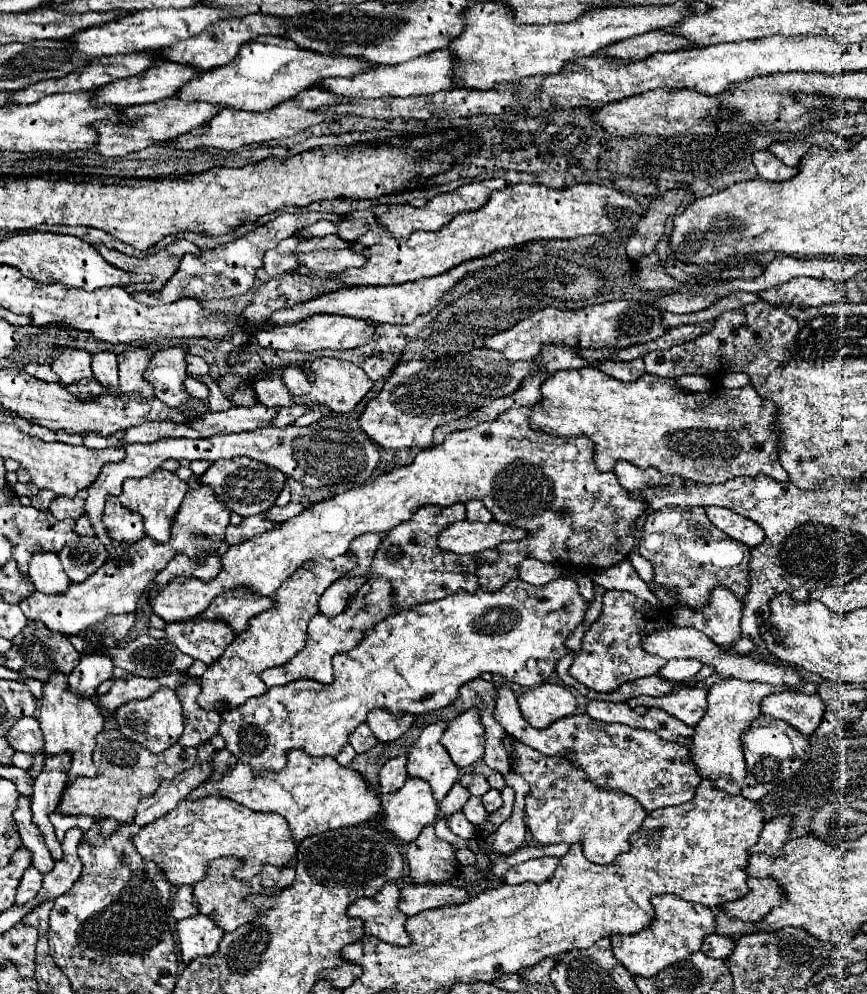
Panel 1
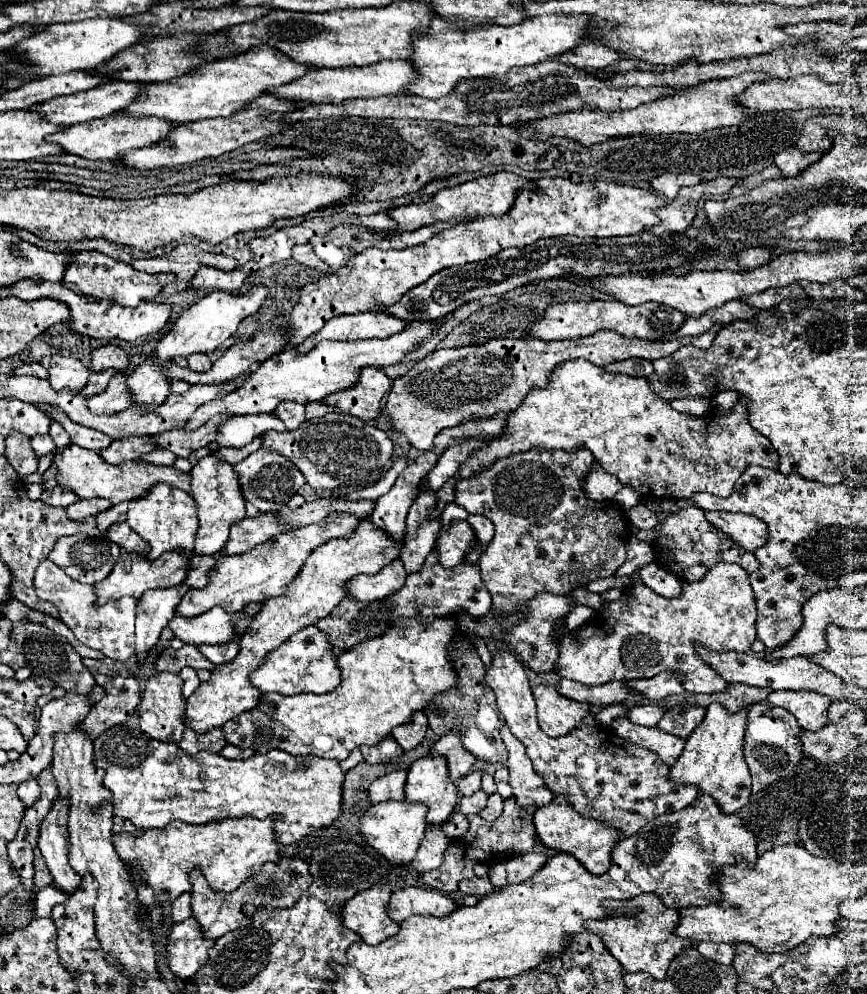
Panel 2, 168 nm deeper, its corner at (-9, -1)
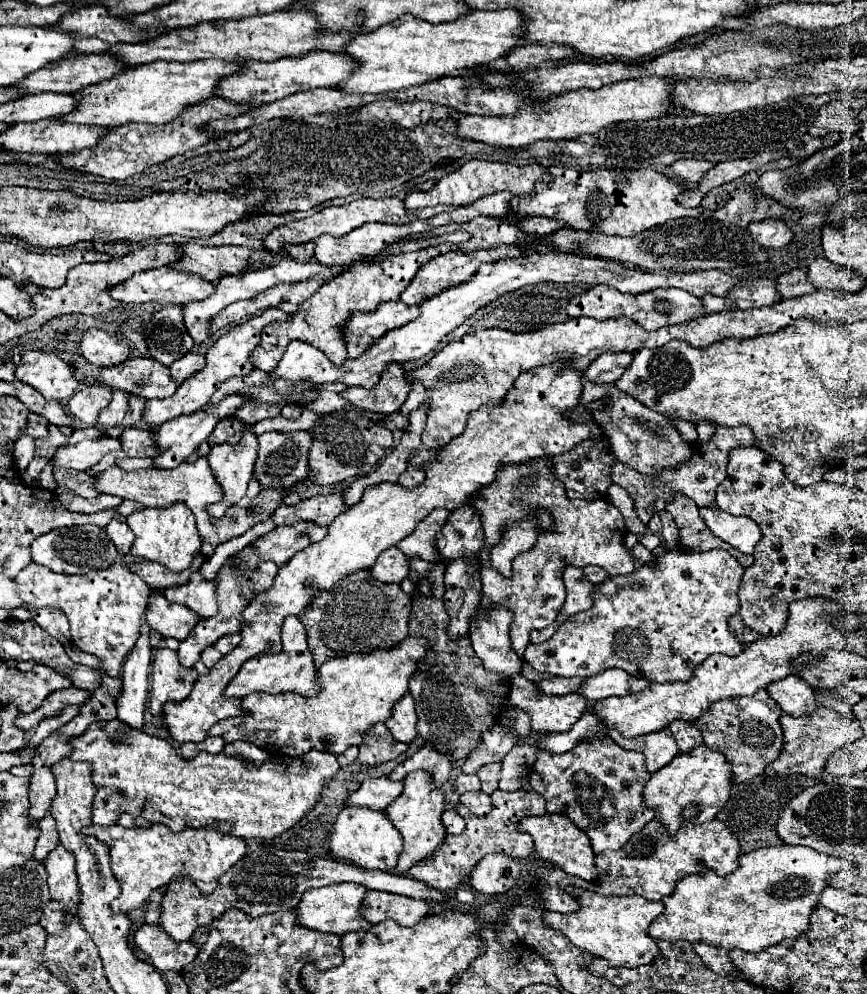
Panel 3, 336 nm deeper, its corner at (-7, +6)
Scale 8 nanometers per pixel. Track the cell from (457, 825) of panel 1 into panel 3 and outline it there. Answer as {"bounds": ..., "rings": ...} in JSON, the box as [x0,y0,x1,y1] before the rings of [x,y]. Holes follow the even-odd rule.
{"bounds":[441,810,465,834],"rings":[[[445,810],[443,816],[441,816],[441,822],[447,830],[447,834],[459,834],[461,830],[465,830],[465,822],[461,816],[453,814],[453,810]]]}

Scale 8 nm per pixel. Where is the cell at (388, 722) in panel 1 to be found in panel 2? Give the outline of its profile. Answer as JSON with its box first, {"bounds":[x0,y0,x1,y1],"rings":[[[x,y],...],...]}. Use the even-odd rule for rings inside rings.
{"bounds":[391,711,429,751],"rings":[[[417,711],[417,713],[413,715],[413,723],[405,723],[405,725],[393,729],[391,735],[393,735],[393,739],[401,745],[401,749],[409,751],[409,749],[417,747],[417,745],[425,739],[427,725],[429,725],[429,723],[427,723],[425,713],[423,713],[423,711]]]}

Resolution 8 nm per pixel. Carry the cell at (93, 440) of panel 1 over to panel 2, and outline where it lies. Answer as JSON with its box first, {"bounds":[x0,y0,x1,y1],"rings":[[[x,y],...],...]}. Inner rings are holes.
{"bounds":[57,413,113,451],"rings":[[[57,413],[57,421],[65,427],[65,431],[71,435],[71,443],[77,443],[83,449],[89,451],[101,451],[105,447],[109,447],[109,443],[113,439],[109,439],[105,433],[97,431],[97,429],[87,429],[83,425],[77,425],[73,421],[69,421],[69,417],[65,417],[65,413]]]}

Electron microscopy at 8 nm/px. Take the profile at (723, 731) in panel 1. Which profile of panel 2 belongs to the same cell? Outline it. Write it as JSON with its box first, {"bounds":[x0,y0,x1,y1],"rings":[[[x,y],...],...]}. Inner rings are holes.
{"bounds":[671,703,751,813],"rings":[[[711,703],[707,707],[707,717],[697,727],[697,733],[687,739],[681,757],[671,767],[673,781],[697,785],[701,793],[713,795],[725,813],[737,813],[751,797],[751,773],[743,757],[747,717],[749,705],[729,713],[721,703]]]}

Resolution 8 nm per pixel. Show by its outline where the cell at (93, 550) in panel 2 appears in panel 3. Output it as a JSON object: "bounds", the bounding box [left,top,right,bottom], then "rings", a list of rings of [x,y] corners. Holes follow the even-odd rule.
{"bounds":[31,526,117,574],"rings":[[[65,526],[49,530],[31,542],[31,558],[33,562],[47,566],[53,572],[61,574],[87,574],[89,570],[105,570],[115,564],[117,550],[115,544],[107,538],[107,532],[99,526]]]}

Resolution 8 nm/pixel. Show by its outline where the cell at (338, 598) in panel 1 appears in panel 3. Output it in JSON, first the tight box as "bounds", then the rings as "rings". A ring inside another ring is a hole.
{"bounds":[371,546,409,584],"rings":[[[395,546],[383,550],[379,558],[375,560],[375,566],[371,566],[371,574],[379,582],[395,582],[401,584],[405,576],[409,576],[409,558]]]}

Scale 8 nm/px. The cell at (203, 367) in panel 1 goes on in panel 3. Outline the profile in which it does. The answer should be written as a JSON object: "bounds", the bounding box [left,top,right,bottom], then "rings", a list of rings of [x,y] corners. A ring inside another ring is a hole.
{"bounds":[169,352,205,384],"rings":[[[189,352],[189,354],[185,354],[183,358],[179,358],[177,362],[173,362],[173,364],[169,366],[169,370],[171,370],[171,378],[173,378],[177,384],[181,384],[183,380],[187,380],[187,378],[191,378],[193,374],[197,374],[199,370],[203,370],[203,366],[205,366],[205,356],[199,356],[199,354],[195,354],[195,352]]]}

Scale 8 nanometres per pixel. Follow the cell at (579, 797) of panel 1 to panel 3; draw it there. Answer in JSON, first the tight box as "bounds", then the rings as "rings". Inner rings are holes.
{"bounds":[519,814,595,882],"rings":[[[543,814],[543,816],[529,816],[519,820],[519,832],[531,834],[533,842],[535,842],[535,852],[543,862],[549,862],[553,866],[559,866],[561,870],[565,870],[567,874],[579,876],[587,882],[595,880],[595,854],[591,850],[591,842],[587,838],[587,834],[583,834],[567,816],[561,814]]]}

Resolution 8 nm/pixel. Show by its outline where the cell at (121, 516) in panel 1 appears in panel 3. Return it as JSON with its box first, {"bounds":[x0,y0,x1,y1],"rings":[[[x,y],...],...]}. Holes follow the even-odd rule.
{"bounds":[107,520,133,554],"rings":[[[111,520],[107,524],[107,534],[109,534],[111,542],[117,546],[117,550],[121,550],[123,554],[129,554],[129,548],[133,544],[133,534],[131,534],[131,528],[125,522]]]}

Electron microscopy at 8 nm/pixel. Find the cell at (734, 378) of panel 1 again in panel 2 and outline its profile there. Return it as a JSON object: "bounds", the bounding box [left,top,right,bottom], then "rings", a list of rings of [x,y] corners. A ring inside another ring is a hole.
{"bounds":[713,389,739,411],"rings":[[[725,389],[725,391],[721,391],[721,393],[717,393],[717,395],[715,395],[713,403],[725,411],[725,409],[731,409],[731,407],[733,407],[733,403],[737,403],[737,399],[739,399],[739,393],[737,393],[737,391]]]}

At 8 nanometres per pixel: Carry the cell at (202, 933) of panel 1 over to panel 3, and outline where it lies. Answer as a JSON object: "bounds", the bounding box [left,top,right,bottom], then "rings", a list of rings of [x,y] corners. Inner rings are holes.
{"bounds":[133,924,197,972],"rings":[[[145,924],[135,930],[133,944],[151,958],[157,972],[179,972],[183,966],[191,964],[197,954],[197,946],[193,942],[171,942],[157,924]]]}

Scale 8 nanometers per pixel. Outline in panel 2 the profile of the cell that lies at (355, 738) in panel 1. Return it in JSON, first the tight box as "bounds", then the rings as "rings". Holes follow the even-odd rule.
{"bounds":[359,735,403,763],"rings":[[[387,735],[383,741],[379,741],[377,745],[361,745],[359,747],[363,753],[363,759],[367,763],[387,763],[391,759],[397,759],[399,755],[403,755],[403,749],[397,745],[397,741],[393,741],[391,735]]]}

